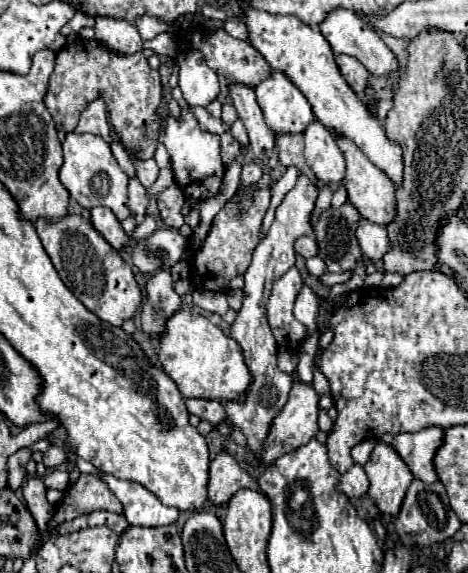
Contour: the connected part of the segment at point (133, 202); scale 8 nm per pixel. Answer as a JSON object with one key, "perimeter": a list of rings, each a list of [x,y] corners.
{"perimeter":[[[136,177],[128,181],[128,207],[130,207],[130,213],[134,215],[144,215],[148,207],[146,187]]]}

